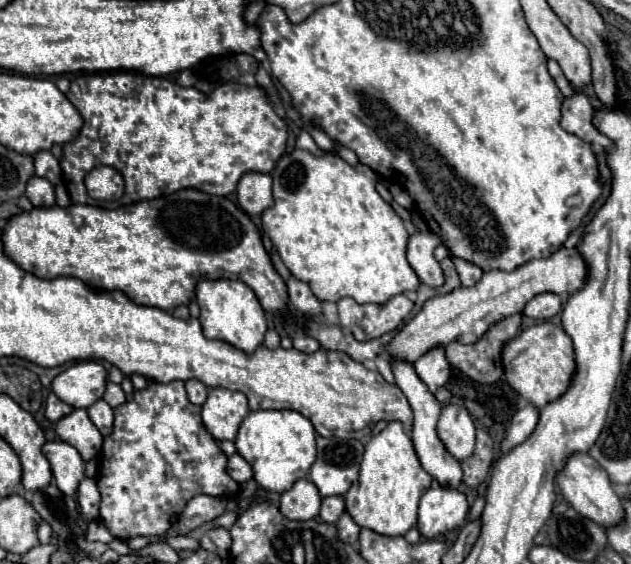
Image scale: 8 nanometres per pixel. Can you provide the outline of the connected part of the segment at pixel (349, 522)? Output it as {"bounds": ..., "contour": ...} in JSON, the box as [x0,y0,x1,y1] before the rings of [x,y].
{"bounds":[338,513,360,547],"contour":[[[342,513],[340,521],[338,521],[338,535],[344,543],[350,543],[356,547],[358,543],[358,535],[360,535],[360,527],[354,523],[354,519],[348,515],[348,513]]]}

